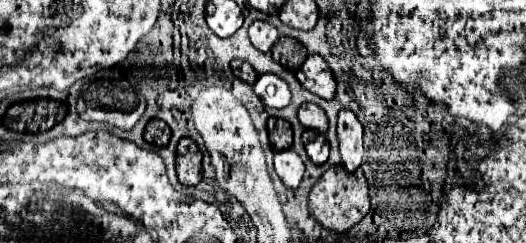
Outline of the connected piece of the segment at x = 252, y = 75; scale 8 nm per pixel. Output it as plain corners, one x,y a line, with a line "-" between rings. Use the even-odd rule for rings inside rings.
232,61
230,63
232,65
232,71
234,71
234,75
240,79
240,81
244,81
244,83
248,83
248,85
252,85
254,81
256,81
256,71
254,71
254,67
250,65
250,63
246,63
246,61

